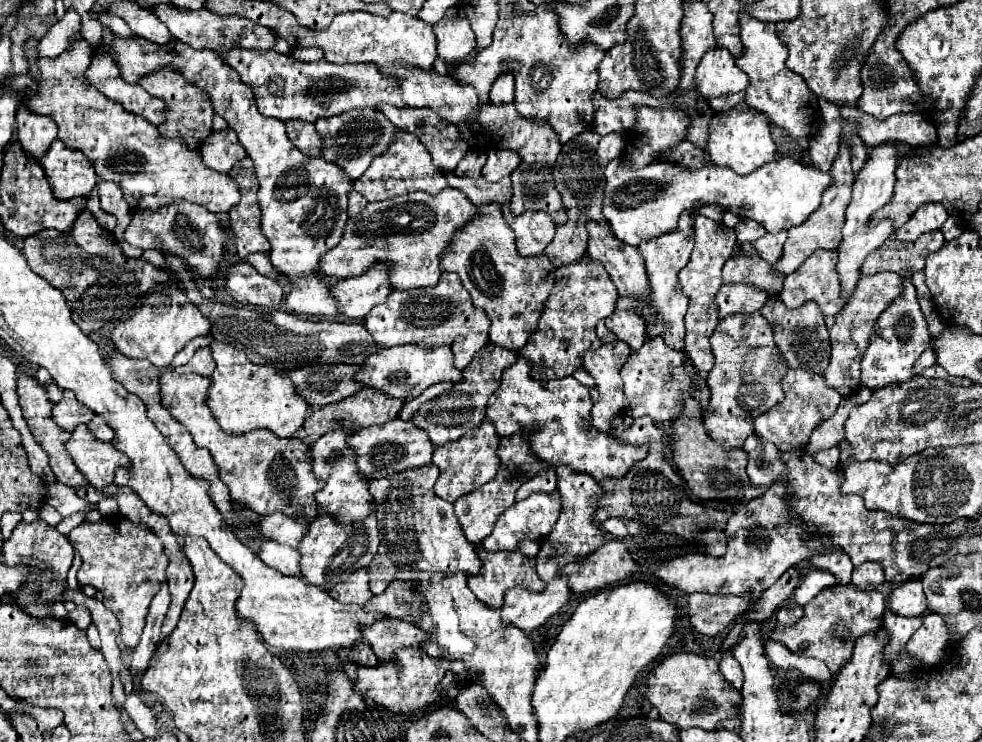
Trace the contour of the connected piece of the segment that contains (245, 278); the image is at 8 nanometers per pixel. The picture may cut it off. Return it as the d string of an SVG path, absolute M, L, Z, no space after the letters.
M235 263L227 271L227 289L239 303L261 305L261 307L279 307L283 299L283 287L269 277L263 277L249 263Z

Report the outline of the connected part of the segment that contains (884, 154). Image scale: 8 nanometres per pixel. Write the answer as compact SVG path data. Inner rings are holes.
M887 143L887 145L873 147L865 165L855 175L853 197L851 197L851 203L847 207L847 219L845 219L845 225L843 225L843 241L839 245L839 263L837 263L837 271L839 271L839 277L841 277L841 285L843 285L841 295L843 295L845 301L849 301L849 297L855 291L855 285L861 277L863 259L871 251L881 247L881 243L885 243L893 233L891 223L887 219L877 223L875 227L869 227L869 219L877 209L881 209L885 203L889 203L889 197L893 197L895 169L897 169L897 147L893 143Z

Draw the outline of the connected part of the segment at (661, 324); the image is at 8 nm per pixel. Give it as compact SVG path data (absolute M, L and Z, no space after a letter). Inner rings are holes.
M699 205L685 211L679 217L679 225L673 231L639 245L639 253L645 259L645 271L647 271L647 277L649 277L647 303L649 303L651 309L657 311L655 313L657 319L655 319L655 323L651 323L645 329L645 335L647 335L647 339L661 337L665 341L665 345L673 351L683 351L683 337L685 337L685 321L683 319L685 319L685 313L687 313L689 297L681 291L679 281L677 281L677 273L689 263L689 257L691 257L691 251L693 251L693 237L695 235L693 235L691 215L695 215L697 209L699 209Z

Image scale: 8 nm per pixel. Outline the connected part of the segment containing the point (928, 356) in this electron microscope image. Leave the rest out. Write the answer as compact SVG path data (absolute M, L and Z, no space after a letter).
M931 347L917 359L917 363L913 365L913 371L917 373L917 375L921 375L921 371L923 369L927 369L927 367L931 367L931 365L935 365L935 351L931 351Z

